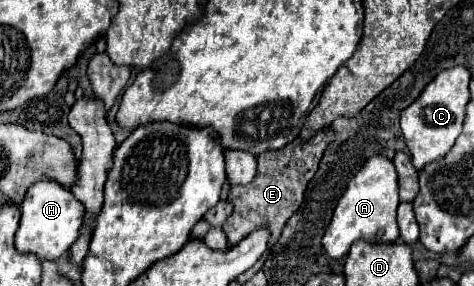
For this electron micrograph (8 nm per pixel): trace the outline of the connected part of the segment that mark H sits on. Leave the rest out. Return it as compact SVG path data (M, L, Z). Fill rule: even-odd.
M38 181L34 183L28 193L24 203L20 205L20 227L16 231L16 249L20 253L32 253L40 261L56 261L60 255L64 255L70 245L78 239L80 235L80 225L82 225L82 205L74 199L74 195L64 189L62 185L54 181Z

